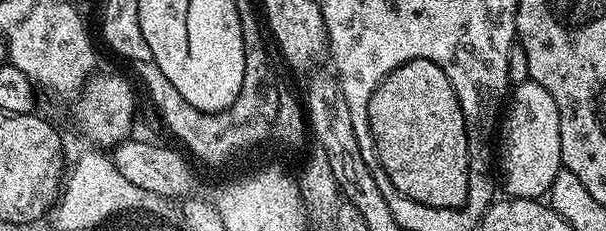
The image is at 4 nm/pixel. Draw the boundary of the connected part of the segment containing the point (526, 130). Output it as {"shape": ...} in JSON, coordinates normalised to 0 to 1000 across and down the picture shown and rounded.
{"shape":[[[875,338],[865,364],[848,368],[840,416],[843,437],[827,502],[830,628],[820,641],[820,745],[827,766],[827,814],[837,827],[832,835],[838,853],[851,866],[889,866],[908,835],[913,771],[919,771],[929,723],[926,511],[919,494],[919,442],[913,442],[913,407],[906,407],[899,372]]]}

